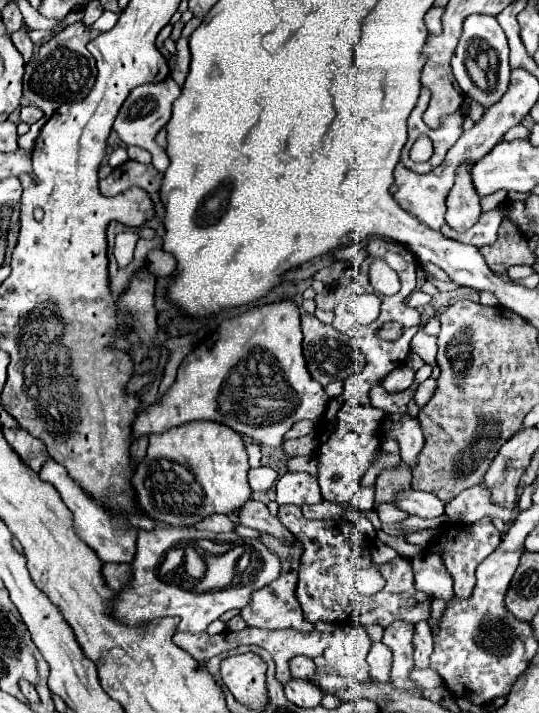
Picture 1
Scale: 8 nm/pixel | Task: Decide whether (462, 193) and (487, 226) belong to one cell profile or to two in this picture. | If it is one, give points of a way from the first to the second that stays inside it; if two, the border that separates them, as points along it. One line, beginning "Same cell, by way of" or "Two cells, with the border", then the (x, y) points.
Two cells, with the border (445, 223), (447, 223), (451, 228), (453, 228), (454, 231), (466, 232), (469, 231), (469, 228), (472, 228), (475, 224), (477, 224), (482, 212)

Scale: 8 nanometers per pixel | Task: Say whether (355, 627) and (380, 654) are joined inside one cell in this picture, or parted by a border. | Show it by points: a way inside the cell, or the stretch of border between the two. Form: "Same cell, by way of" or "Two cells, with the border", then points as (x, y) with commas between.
Two cells, with the border (370, 680), (369, 665), (367, 664), (367, 654), (369, 653), (369, 650), (371, 649), (371, 646), (374, 643)

